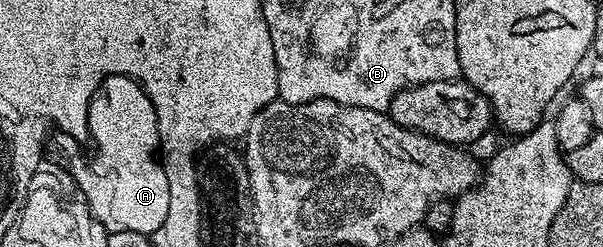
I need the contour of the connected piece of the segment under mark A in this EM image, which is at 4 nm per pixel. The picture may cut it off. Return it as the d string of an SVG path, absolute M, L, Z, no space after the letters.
M114 77L114 81L106 81L106 85L98 88L98 97L94 97L94 109L90 109L90 118L94 120L98 137L98 157L90 161L90 165L78 164L78 181L82 181L82 189L90 193L90 205L94 205L92 215L102 226L111 231L137 231L147 229L156 231L168 219L170 196L168 195L168 175L158 173L162 165L160 146L158 143L158 120L152 107L152 99L146 93L138 93L130 81L122 81L122 77Z

